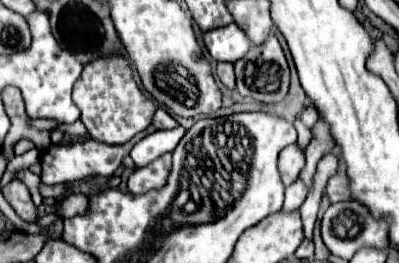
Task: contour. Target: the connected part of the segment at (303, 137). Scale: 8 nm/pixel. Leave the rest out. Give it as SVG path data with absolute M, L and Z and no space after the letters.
M296 119L294 121L294 127L296 127L296 131L298 131L298 145L300 145L300 149L304 149L306 151L306 147L310 145L310 141L312 141L312 131L308 129L308 127L304 127L304 123L300 121L300 119Z

